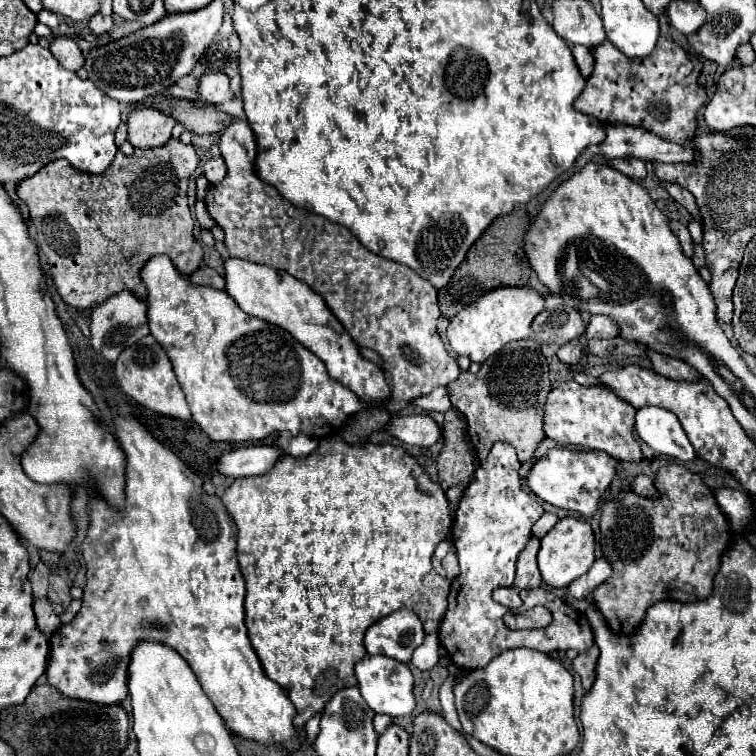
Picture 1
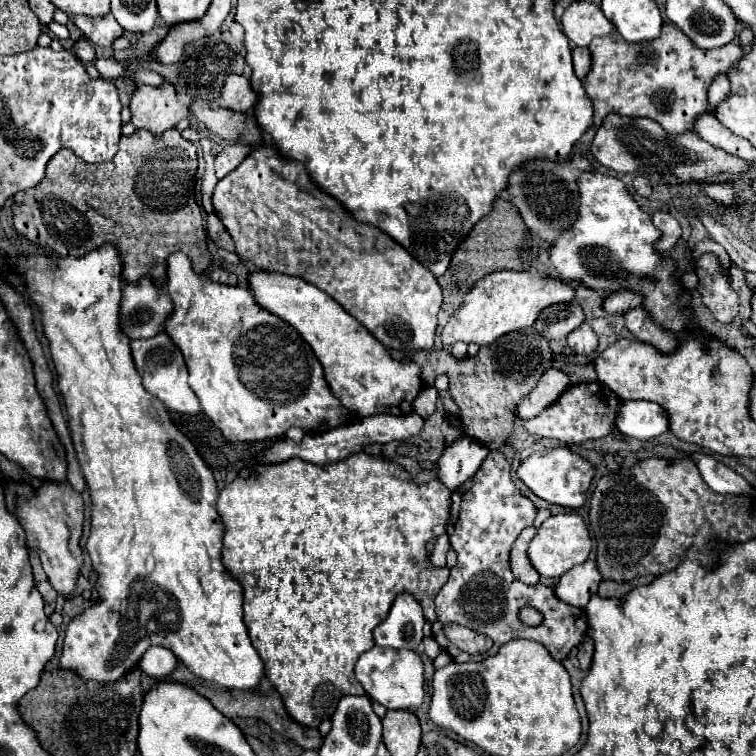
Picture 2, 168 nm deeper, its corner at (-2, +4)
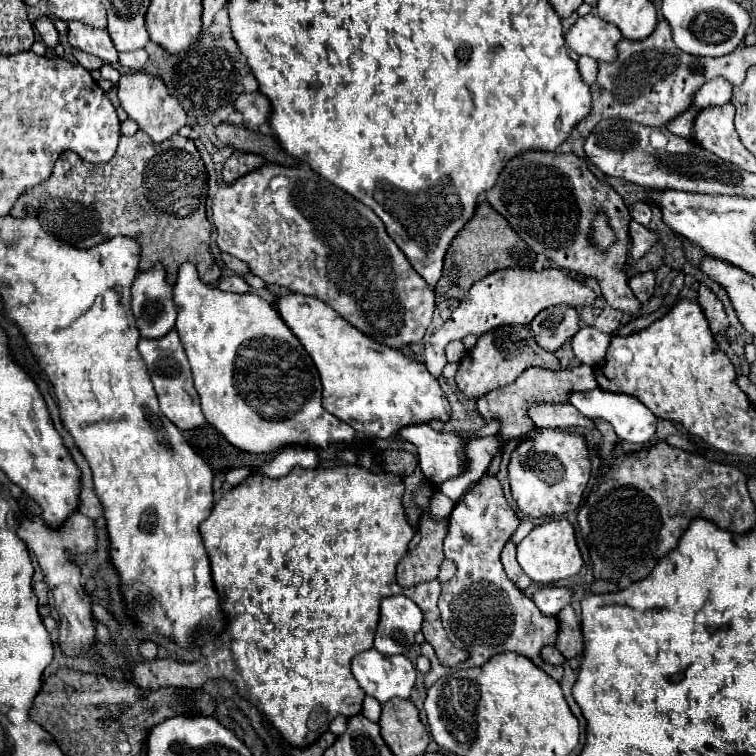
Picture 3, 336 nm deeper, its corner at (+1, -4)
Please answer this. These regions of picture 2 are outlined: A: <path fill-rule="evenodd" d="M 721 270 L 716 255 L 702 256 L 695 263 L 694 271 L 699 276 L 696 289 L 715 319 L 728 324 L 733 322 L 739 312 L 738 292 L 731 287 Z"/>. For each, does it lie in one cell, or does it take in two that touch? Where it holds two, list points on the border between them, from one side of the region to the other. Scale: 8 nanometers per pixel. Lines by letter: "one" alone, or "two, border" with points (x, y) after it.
A: one

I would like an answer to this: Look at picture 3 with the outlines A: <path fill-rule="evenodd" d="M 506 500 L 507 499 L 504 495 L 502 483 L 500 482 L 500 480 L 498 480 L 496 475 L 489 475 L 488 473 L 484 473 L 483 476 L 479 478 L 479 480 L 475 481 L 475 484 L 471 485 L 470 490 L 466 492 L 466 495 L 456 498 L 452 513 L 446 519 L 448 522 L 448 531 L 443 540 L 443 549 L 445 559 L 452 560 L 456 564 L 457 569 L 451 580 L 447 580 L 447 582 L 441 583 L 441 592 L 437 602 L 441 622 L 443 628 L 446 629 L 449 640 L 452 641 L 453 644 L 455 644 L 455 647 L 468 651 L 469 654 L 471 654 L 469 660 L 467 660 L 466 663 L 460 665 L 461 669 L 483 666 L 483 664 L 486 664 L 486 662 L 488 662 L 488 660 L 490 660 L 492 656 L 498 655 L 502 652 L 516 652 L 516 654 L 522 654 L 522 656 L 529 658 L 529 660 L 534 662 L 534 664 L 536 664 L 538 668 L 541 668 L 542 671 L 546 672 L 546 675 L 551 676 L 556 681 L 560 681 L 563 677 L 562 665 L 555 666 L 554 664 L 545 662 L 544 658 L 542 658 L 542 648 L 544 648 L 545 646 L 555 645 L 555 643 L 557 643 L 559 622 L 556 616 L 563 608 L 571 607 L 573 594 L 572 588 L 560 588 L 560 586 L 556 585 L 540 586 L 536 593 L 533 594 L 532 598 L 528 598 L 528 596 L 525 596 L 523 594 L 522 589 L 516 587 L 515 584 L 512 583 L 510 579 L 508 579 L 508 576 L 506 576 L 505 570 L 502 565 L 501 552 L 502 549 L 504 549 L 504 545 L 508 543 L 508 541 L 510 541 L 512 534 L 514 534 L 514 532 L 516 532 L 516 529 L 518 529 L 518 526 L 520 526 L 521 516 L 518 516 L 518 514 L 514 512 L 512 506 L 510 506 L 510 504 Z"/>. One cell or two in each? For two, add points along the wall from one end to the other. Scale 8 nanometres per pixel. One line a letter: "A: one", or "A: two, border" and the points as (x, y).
A: two, border (532, 598), (535, 605), (543, 613), (555, 616)

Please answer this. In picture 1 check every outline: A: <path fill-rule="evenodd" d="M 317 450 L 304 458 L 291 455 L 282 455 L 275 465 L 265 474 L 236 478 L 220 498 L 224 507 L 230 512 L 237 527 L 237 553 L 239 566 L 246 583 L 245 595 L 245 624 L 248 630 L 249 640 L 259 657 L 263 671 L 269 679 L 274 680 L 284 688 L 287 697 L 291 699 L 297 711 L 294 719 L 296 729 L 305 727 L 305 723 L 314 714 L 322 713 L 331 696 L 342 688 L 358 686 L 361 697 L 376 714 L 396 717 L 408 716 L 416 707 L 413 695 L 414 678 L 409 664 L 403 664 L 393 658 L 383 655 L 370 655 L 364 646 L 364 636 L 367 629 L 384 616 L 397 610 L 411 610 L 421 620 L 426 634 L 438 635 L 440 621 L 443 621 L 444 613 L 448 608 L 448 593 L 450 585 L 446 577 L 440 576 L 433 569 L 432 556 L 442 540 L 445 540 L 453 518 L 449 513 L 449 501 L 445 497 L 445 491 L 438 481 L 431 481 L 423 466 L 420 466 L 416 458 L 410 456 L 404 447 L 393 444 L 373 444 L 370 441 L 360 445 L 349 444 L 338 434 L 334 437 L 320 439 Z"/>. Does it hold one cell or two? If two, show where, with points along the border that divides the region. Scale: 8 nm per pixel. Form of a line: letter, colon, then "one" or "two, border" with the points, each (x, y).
A: two, border (367, 654), (357, 661), (353, 667), (358, 685)

